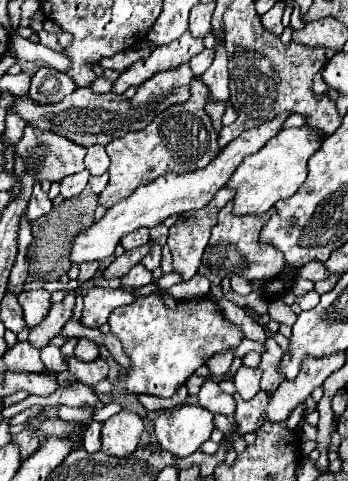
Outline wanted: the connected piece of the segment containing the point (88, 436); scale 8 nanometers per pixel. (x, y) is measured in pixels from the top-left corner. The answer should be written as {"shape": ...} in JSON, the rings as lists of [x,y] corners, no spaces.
{"shape":[[[91,422],[87,428],[85,428],[85,432],[83,432],[83,438],[81,438],[81,446],[89,452],[89,454],[93,454],[93,452],[97,452],[97,450],[101,450],[101,422]]]}

